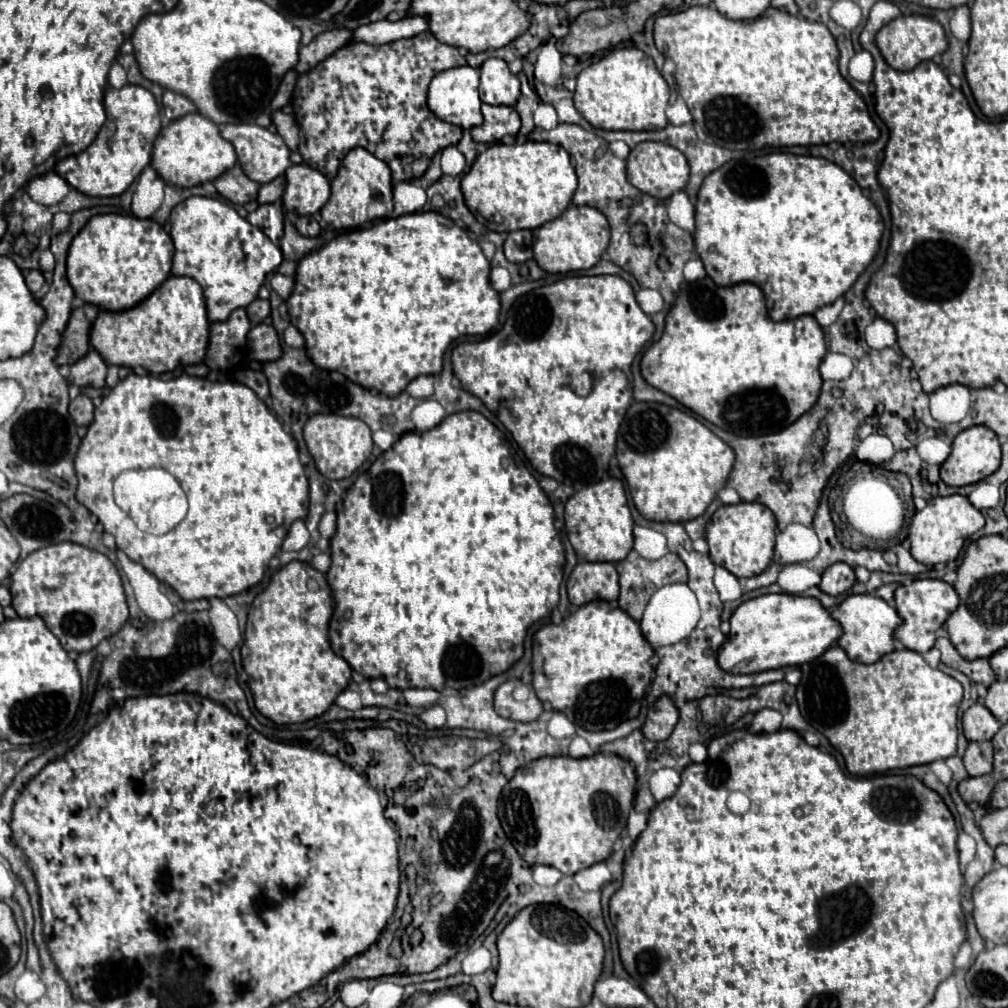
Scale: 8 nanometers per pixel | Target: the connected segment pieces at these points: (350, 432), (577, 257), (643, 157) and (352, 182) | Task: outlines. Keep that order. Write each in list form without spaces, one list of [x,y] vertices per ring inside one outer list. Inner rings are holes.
[[[339,414],[311,416],[303,428],[303,438],[313,456],[317,470],[325,478],[331,478],[331,480],[349,478],[359,466],[363,466],[363,462],[371,456],[371,450],[373,450],[371,428],[359,418],[349,418],[349,416],[339,416]]]
[[[571,206],[559,218],[533,230],[533,256],[539,268],[551,274],[565,274],[573,270],[587,270],[601,258],[609,244],[607,218],[591,206]]]
[[[643,142],[643,144],[637,144],[627,156],[627,180],[641,192],[647,192],[653,198],[665,200],[671,194],[685,188],[689,180],[689,164],[687,164],[687,158],[669,144]]]
[[[353,148],[341,162],[337,178],[331,182],[331,198],[321,208],[321,218],[335,230],[365,226],[373,220],[387,218],[393,212],[393,180],[391,170],[365,148]]]

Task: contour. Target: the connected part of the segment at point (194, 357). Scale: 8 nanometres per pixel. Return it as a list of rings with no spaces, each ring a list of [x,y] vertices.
[[[169,276],[153,294],[149,294],[133,308],[119,312],[101,310],[89,332],[89,344],[95,352],[99,352],[99,356],[103,356],[103,362],[129,368],[141,366],[151,374],[175,370],[179,364],[199,364],[205,358],[207,342],[209,342],[209,320],[205,310],[203,288],[197,284],[197,280],[187,276]]]

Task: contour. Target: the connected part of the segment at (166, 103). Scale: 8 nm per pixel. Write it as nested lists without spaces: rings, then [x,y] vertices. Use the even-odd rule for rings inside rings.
[[[165,90],[165,94],[163,94],[163,108],[171,114],[173,120],[181,118],[181,116],[185,116],[189,112],[197,112],[195,104],[187,96],[171,92],[171,90]]]

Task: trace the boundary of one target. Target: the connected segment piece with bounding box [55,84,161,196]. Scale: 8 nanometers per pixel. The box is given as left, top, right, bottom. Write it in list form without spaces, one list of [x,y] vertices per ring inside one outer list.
[[[125,84],[121,90],[107,88],[103,104],[107,120],[95,142],[83,152],[67,156],[55,164],[55,172],[59,172],[69,186],[87,196],[117,196],[125,192],[151,162],[153,142],[161,130],[159,106],[153,94],[141,86]]]

